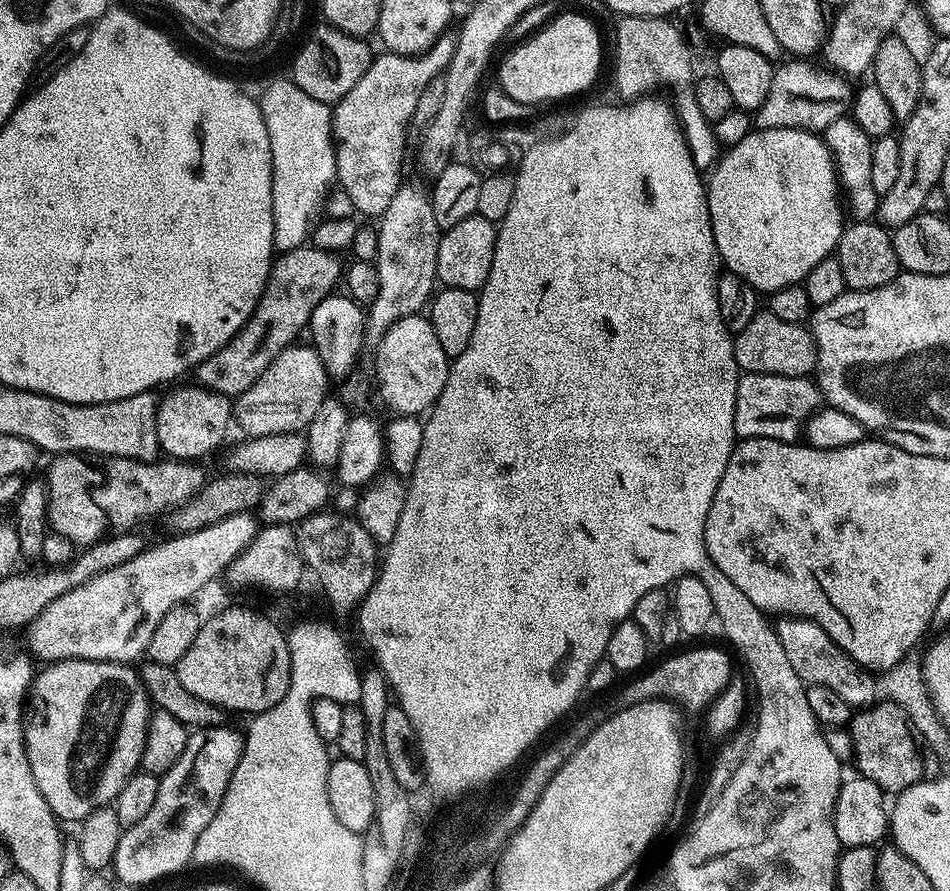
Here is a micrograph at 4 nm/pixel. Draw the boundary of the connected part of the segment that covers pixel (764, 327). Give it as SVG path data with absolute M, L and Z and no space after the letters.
M757 310L754 318L741 332L735 333L732 349L736 365L740 367L741 373L757 372L758 374L778 374L779 376L807 376L811 377L816 371L816 344L812 341L812 333L803 324L794 322L782 322L767 310Z

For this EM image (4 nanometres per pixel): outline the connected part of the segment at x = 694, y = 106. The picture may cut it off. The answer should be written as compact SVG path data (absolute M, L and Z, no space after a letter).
M620 16L616 24L616 88L621 92L624 98L644 98L659 86L660 80L664 84L669 84L676 92L684 92L688 88L688 92L681 94L677 100L674 100L674 108L678 113L680 126L684 130L684 137L688 142L688 149L694 158L694 166L701 170L708 170L717 163L718 145L714 134L712 133L712 125L709 124L707 118L702 114L702 110L698 110L698 102L690 88L690 80L688 84L688 75L692 72L692 56L688 53L688 46L684 42L683 36L679 30L671 23L671 19L663 16Z

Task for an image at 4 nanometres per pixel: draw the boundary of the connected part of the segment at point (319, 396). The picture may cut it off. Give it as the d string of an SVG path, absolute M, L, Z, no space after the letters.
M297 342L282 350L282 354L278 354L278 358L274 358L274 362L262 370L258 382L235 397L234 424L237 429L240 427L244 431L245 437L303 433L318 411L318 406L322 406L329 395L328 371L315 347L305 344Z

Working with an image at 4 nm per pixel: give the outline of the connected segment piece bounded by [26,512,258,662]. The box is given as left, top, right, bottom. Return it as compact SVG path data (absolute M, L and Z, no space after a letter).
M252 512L234 514L214 526L206 526L197 532L182 532L169 535L165 544L145 547L130 562L122 562L122 566L114 566L114 570L98 574L90 578L82 586L62 594L62 598L54 598L27 625L28 648L40 662L57 660L110 660L113 662L132 662L135 656L143 657L148 651L150 638L154 638L154 630L158 630L158 622L162 622L166 610L191 601L211 580L220 580L225 575L233 560L256 536L258 520Z

